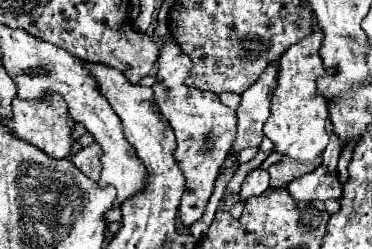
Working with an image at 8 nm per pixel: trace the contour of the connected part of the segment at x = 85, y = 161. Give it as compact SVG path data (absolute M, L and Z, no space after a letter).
M91 143L89 147L81 149L77 155L73 155L73 165L77 165L77 169L81 169L89 179L99 181L99 173L101 173L101 149L97 147L97 143Z

